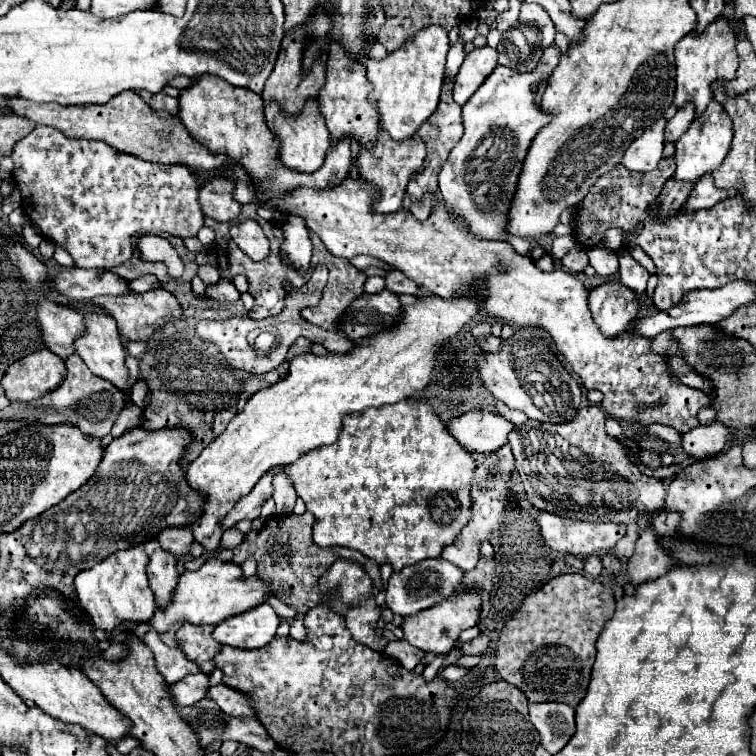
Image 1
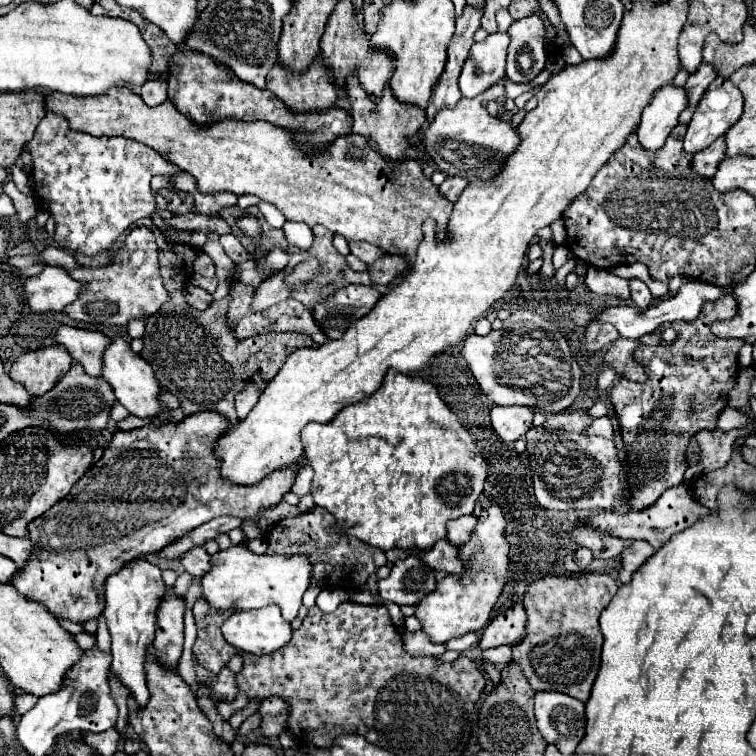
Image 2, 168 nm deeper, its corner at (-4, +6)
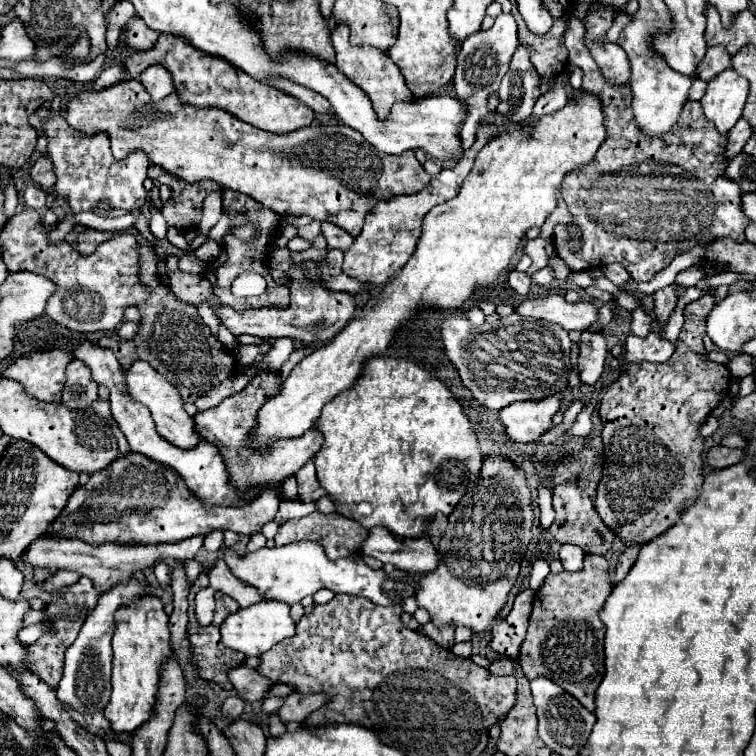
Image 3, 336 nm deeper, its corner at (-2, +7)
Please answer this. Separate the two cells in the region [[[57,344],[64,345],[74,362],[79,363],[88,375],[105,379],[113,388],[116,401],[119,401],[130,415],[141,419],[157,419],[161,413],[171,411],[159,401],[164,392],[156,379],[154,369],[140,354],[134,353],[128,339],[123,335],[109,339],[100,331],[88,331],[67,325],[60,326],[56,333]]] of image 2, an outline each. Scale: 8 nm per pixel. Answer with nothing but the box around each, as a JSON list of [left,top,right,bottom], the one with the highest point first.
[[56,325,110,378],[102,335,171,419]]

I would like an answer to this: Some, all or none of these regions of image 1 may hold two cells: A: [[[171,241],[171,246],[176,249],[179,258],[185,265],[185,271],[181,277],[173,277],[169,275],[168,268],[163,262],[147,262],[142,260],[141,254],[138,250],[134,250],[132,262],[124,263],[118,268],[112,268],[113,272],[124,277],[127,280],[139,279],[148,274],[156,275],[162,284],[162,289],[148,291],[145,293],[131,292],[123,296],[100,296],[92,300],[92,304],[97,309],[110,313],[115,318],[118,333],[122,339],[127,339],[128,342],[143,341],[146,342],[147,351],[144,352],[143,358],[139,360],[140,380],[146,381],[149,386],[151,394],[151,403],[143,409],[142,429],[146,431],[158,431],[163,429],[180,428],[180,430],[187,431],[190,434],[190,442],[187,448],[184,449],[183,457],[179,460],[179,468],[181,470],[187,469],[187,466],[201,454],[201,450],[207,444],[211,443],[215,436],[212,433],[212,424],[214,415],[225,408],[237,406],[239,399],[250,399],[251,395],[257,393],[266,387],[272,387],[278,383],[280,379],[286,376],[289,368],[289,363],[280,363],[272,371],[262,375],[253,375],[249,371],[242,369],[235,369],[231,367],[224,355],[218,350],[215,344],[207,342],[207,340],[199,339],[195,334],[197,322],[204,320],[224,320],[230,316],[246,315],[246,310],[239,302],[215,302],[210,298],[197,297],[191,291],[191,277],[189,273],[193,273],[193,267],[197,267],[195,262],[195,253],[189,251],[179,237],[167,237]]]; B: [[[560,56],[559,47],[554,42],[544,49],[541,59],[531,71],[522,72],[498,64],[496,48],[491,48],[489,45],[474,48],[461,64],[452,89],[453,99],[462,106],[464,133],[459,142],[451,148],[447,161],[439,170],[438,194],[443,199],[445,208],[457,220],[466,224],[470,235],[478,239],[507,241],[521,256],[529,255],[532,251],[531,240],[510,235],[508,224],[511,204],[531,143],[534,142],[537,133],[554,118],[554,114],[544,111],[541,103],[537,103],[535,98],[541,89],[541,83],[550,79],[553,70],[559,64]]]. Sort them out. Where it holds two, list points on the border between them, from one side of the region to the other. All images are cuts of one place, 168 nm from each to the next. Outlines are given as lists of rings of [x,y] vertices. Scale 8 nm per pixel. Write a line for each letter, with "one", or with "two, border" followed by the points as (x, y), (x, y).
A: two, border (161, 289), (168, 290), (176, 298), (182, 308), (184, 318), (164, 323), (145, 341)
B: two, border (497, 63), (482, 85), (462, 106)

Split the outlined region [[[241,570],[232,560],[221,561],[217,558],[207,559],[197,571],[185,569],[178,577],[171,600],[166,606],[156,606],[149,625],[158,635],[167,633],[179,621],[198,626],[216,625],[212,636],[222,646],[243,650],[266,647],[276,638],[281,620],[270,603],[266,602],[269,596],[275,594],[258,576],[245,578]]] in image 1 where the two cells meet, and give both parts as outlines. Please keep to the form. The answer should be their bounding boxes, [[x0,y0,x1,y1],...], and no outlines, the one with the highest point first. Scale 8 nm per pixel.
[[149,558,274,635],[212,602,280,650]]

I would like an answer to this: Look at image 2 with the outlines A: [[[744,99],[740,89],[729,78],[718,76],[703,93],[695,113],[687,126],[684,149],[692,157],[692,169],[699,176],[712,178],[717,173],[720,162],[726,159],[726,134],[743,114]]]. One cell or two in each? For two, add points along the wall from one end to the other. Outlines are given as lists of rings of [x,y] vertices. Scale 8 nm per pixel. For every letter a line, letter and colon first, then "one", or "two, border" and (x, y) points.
A: two, border (725, 135), (722, 134), (706, 147), (693, 153)

